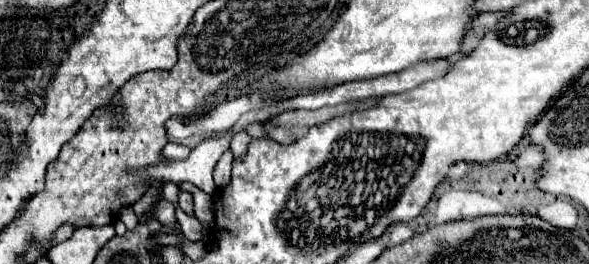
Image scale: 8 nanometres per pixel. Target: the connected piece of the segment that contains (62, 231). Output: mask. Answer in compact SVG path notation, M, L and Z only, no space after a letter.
M63 223L63 225L61 225L61 227L57 227L57 231L53 233L51 243L55 245L55 243L63 243L63 241L67 241L67 239L73 235L73 231L75 231L75 227L73 227L73 225Z

